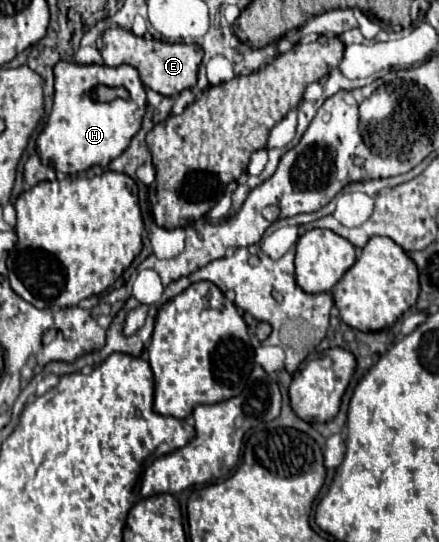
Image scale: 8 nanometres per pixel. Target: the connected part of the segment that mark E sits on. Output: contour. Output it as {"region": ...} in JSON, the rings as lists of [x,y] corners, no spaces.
{"region":[[[110,27],[102,35],[104,47],[102,47],[102,57],[104,63],[110,67],[128,63],[138,69],[140,79],[146,87],[154,89],[160,95],[176,97],[184,89],[190,89],[196,85],[196,73],[198,65],[202,63],[202,49],[186,43],[164,43],[156,39],[144,39],[136,37],[132,31],[126,31],[122,27]]]}

